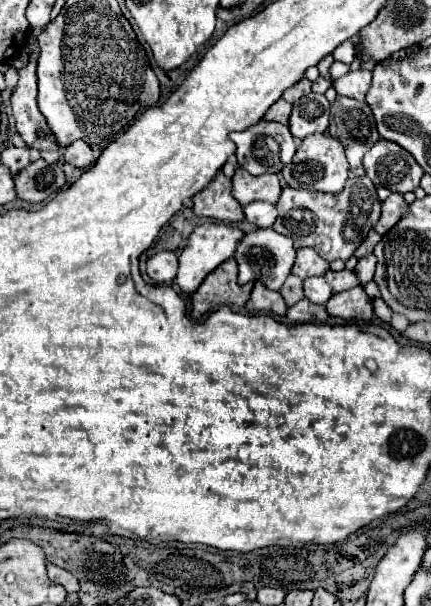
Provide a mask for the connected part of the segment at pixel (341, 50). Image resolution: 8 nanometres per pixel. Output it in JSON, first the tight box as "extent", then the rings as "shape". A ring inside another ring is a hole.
{"extent":[333,41,353,63],"shape":[[[351,41],[341,43],[341,45],[339,45],[339,47],[333,51],[333,57],[335,57],[337,61],[351,63],[351,61],[353,61],[353,45],[351,45]]]}

